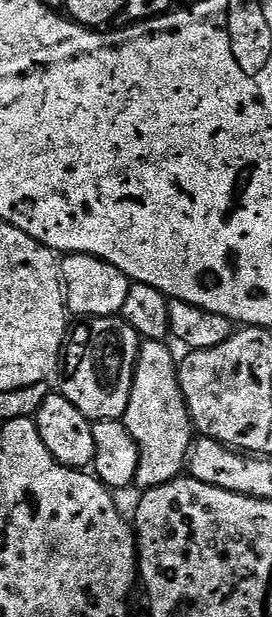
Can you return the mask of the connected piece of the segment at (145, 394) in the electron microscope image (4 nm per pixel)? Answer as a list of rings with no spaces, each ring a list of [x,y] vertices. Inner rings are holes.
[[[142,341],[141,351],[137,354],[137,367],[133,373],[127,412],[123,419],[138,448],[136,485],[141,486],[142,491],[182,477],[195,441],[193,424],[189,421],[189,409],[183,400],[183,392],[177,379],[178,363],[175,358],[173,362],[173,354],[165,345],[164,341]]]

